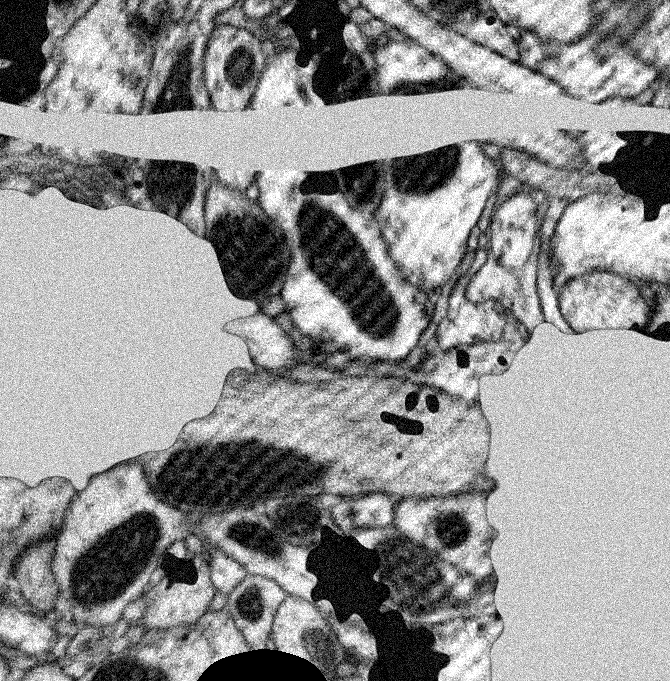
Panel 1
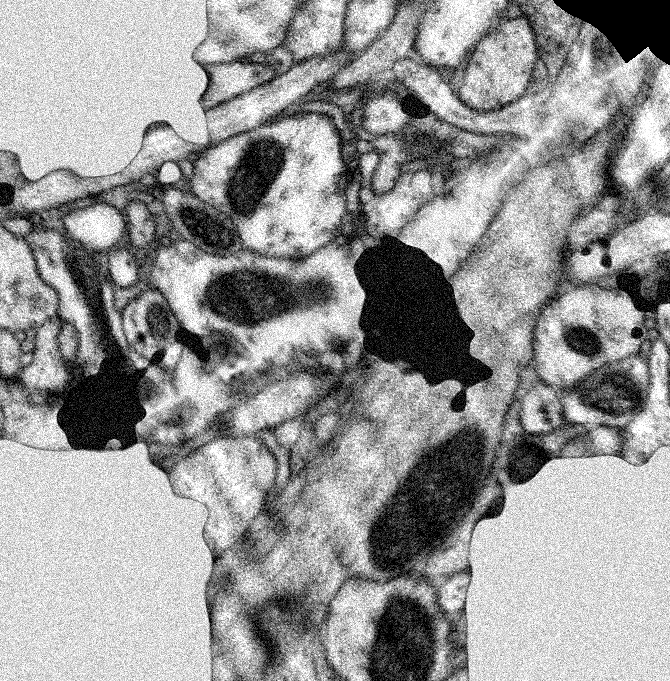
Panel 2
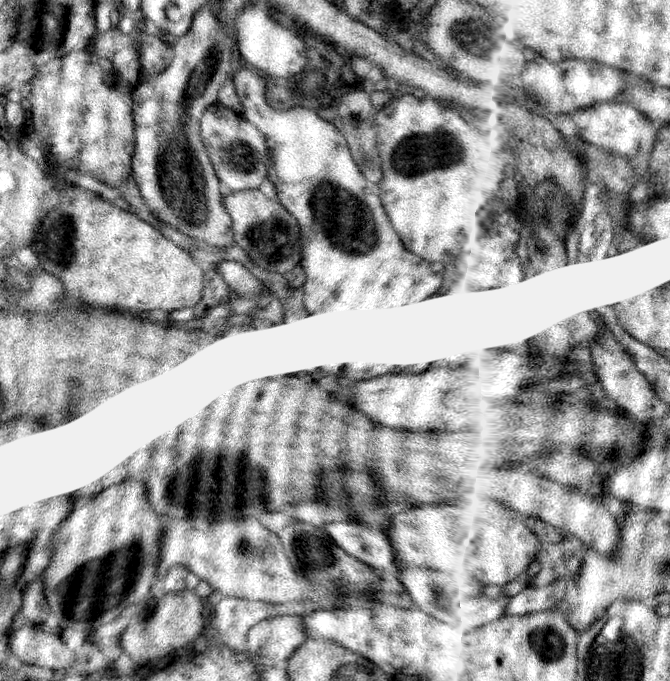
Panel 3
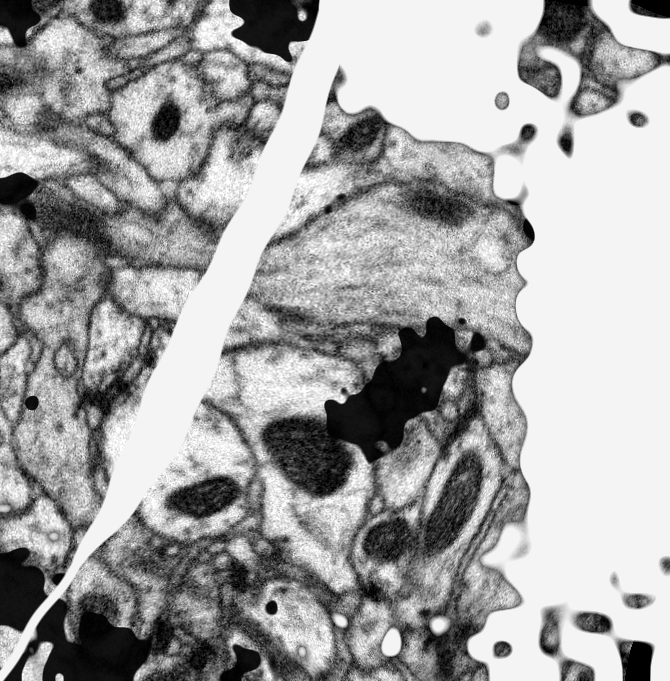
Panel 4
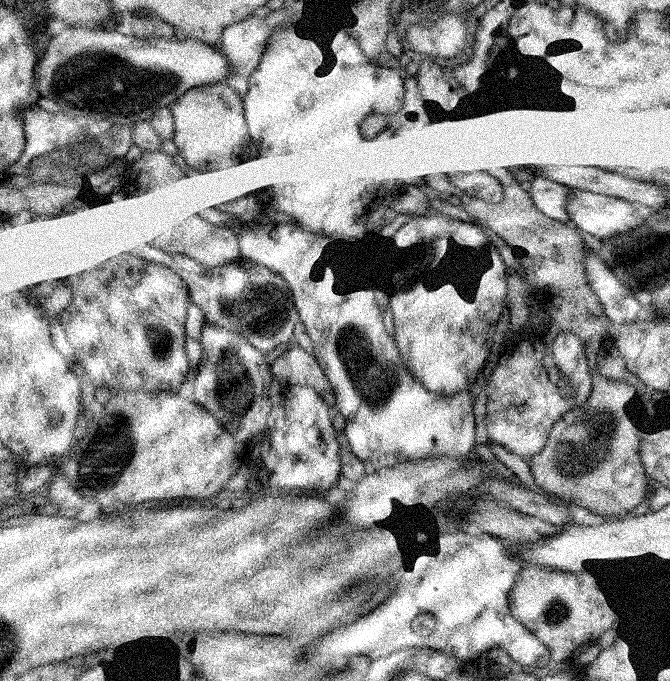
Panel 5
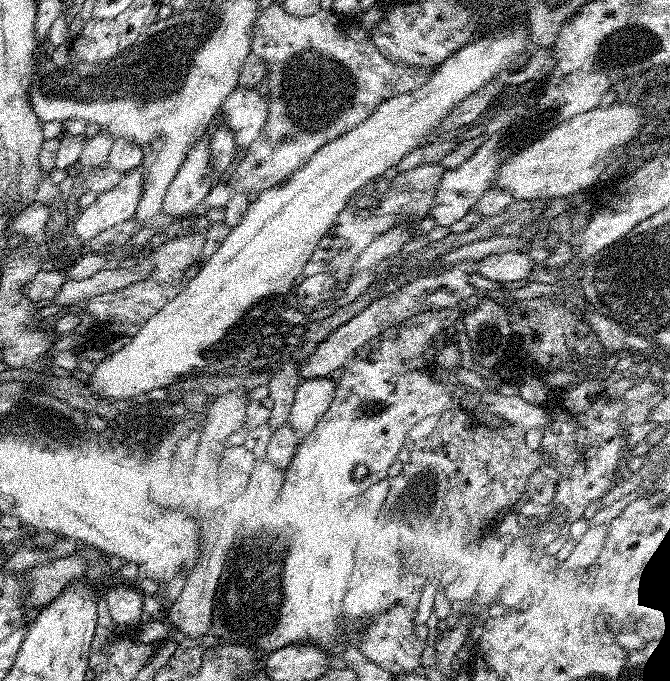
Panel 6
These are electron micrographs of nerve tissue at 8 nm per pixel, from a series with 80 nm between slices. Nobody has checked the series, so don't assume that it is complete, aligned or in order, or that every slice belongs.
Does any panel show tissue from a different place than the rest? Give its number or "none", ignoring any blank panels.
6

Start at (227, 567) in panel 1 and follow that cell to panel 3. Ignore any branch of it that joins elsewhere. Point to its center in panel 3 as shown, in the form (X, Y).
(235, 616)

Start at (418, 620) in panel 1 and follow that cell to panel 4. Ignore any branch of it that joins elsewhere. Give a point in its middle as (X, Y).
(226, 71)

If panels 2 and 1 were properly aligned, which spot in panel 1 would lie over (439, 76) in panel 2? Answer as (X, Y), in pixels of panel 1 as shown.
(557, 251)

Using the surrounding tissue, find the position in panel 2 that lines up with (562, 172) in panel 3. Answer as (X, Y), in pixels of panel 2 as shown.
(365, 92)

